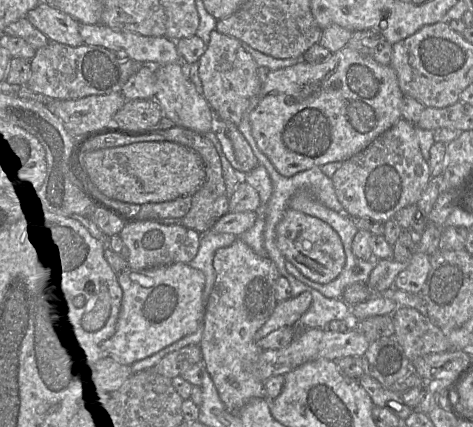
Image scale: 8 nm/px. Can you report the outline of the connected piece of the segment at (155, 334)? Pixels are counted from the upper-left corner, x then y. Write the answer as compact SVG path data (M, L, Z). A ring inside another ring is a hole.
M177 262L117 274L123 295L114 334L102 344L102 353L131 365L194 333L203 322L205 276L189 264Z

